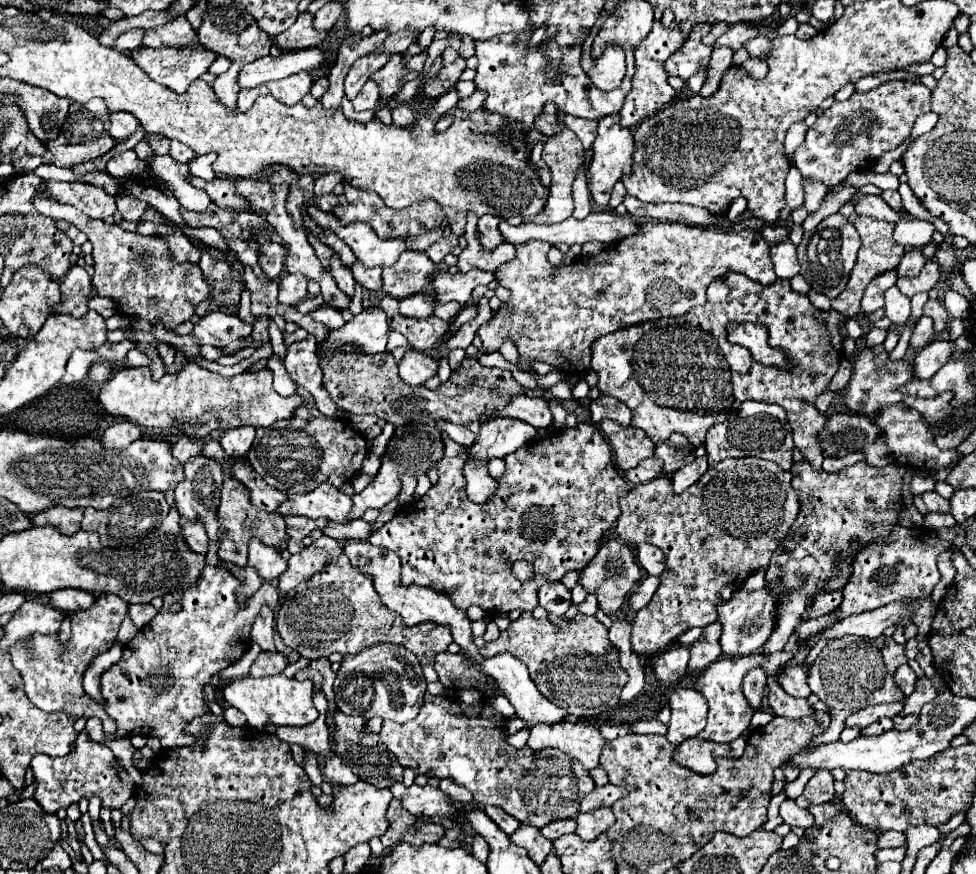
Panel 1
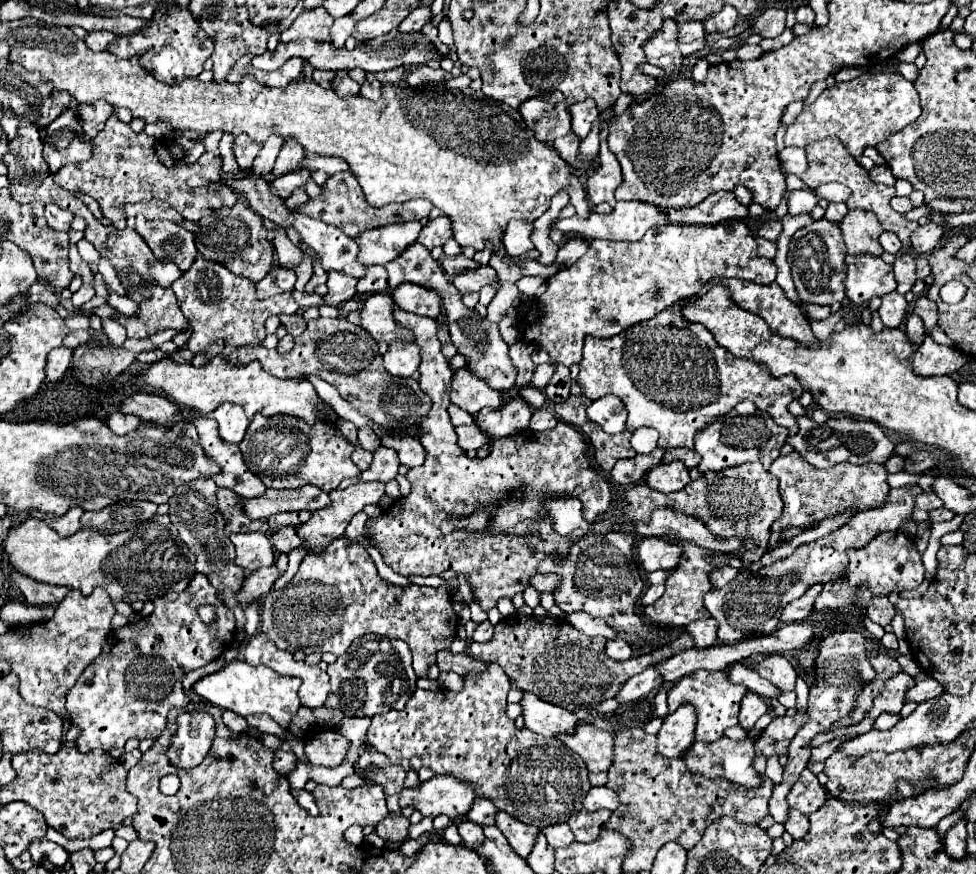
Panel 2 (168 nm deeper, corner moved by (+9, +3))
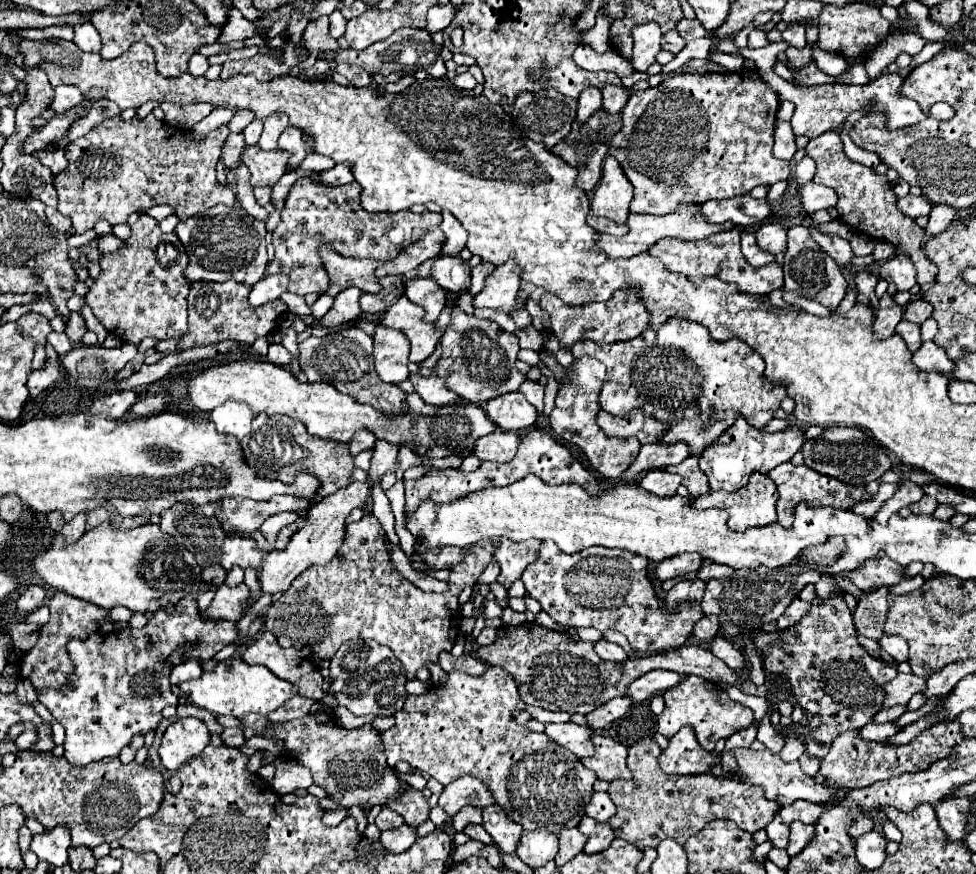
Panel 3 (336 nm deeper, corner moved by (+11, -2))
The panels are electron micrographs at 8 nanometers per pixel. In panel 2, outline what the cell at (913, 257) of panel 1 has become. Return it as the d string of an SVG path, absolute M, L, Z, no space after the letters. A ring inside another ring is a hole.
M929 221L923 227L917 227L917 231L911 235L913 253L915 255L923 255L923 253L933 251L941 243L941 239L943 239L943 231L945 231L943 225L935 223L935 221Z

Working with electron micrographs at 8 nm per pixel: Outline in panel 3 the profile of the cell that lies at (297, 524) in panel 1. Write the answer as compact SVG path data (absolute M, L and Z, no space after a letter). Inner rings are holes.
M281 512L281 514L269 516L269 518L263 522L261 532L263 532L263 536L267 538L267 542L271 542L271 544L273 544L273 542L277 540L279 530L281 530L283 526L293 524L297 518L299 518L299 514L295 514L295 512Z

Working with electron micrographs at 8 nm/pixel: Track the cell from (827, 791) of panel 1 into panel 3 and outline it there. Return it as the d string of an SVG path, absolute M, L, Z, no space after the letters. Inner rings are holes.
M793 802L789 806L781 806L781 820L791 824L793 820L801 820L803 824L815 824L815 820L825 812L825 806L817 806L813 802Z

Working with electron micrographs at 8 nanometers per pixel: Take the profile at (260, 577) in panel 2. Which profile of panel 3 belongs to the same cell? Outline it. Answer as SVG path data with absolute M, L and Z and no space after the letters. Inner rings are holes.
M245 582L237 584L237 586L219 586L215 592L213 602L209 604L209 608L205 612L201 612L201 616L205 620L231 620L231 622L239 622L243 616L243 604L247 602L247 598L251 596L251 590L247 588Z

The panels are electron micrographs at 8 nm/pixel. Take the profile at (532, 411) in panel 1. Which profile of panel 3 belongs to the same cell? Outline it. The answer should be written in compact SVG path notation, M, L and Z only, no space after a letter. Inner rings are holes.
M409 374L409 380L415 386L415 392L427 402L427 404L437 404L437 406L445 406L451 402L459 402L461 398L457 394L453 394L453 390L449 390L445 386L445 382L441 382L439 376L429 376L423 378L421 374Z

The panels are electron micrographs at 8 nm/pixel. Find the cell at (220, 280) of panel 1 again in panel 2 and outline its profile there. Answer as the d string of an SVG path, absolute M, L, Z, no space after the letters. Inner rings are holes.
M197 257L191 269L181 275L171 287L179 299L181 311L193 325L193 333L187 339L187 349L191 353L199 353L219 339L235 347L259 345L265 337L267 317L279 313L293 315L299 311L299 305L293 301L291 293L281 293L279 297L257 301L253 281L235 277L229 269L223 269L223 265L215 265L215 261L203 261L203 257Z

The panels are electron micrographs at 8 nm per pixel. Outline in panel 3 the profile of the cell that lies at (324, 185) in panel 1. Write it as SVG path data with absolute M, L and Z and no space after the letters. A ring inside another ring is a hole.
M335 164L331 170L323 170L323 172L315 172L309 176L309 180L313 182L321 182L327 186L339 186L339 184L347 184L353 182L353 174L351 168L347 164Z

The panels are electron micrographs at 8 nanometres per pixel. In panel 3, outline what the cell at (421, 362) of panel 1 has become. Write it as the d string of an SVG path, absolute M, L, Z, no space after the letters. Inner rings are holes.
M377 326L375 332L375 370L383 382L399 384L409 378L407 356L409 356L409 340L405 334Z

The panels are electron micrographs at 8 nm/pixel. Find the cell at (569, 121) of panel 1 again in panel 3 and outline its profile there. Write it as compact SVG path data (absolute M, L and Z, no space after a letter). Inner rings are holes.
M587 88L579 96L579 106L577 106L577 120L587 122L589 116L593 116L601 108L601 92L597 88Z

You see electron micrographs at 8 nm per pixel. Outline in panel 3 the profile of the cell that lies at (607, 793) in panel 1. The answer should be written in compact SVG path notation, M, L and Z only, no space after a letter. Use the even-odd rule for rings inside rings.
M595 792L591 796L591 802L589 802L585 814L599 820L599 822L607 822L615 814L615 804L607 792Z

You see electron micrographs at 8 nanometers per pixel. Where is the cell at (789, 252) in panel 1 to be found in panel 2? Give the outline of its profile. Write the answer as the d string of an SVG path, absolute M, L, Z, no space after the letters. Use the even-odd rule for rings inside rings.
M757 237L755 241L757 241L757 255L759 257L767 257L767 259L773 259L775 257L775 253L777 253L775 243L771 243L767 239L761 239L761 237Z

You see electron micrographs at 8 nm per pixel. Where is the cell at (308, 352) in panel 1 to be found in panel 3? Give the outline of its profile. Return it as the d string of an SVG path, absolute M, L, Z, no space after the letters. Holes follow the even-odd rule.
M271 344L269 346L269 354L267 354L267 360L277 364L277 366L287 366L291 362L291 352L283 346L283 344Z

